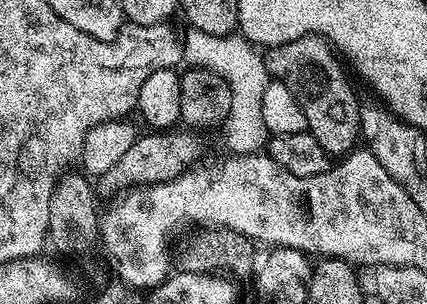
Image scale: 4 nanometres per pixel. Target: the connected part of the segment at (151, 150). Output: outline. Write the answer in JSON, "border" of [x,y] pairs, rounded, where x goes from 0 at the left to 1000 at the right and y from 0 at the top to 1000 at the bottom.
{"border":[[[356,428],[344,438],[321,444],[314,480],[304,480],[304,493],[295,493],[295,510],[260,553],[248,559],[248,572],[239,572],[230,586],[230,632],[239,648],[272,645],[297,635],[314,618],[344,618],[361,605],[386,605],[407,586],[417,586],[431,566],[443,563],[461,536],[459,523],[468,513],[468,474],[457,461],[452,438],[440,428]]]}

